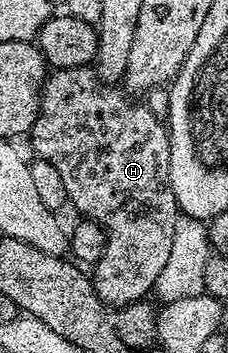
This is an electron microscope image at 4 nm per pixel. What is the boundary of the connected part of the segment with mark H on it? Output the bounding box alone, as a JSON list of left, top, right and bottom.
[28,67,180,308]

